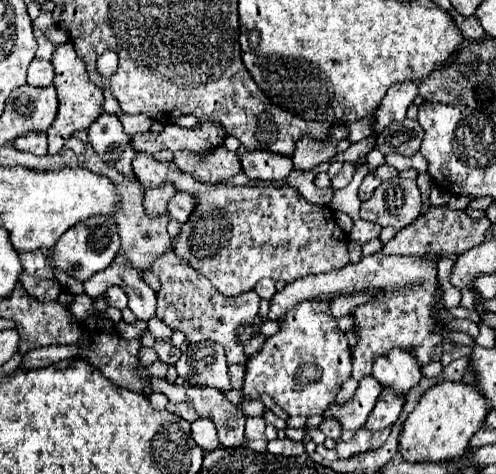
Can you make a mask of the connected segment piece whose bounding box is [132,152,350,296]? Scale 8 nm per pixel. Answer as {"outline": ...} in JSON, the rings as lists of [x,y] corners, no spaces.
{"outline":[[[136,152],[132,166],[144,188],[174,182],[176,190],[200,198],[196,216],[182,224],[182,232],[172,244],[222,294],[248,292],[260,278],[292,282],[306,274],[344,268],[350,262],[348,236],[338,228],[334,212],[328,206],[306,202],[292,186],[208,186],[180,172],[174,162],[158,162],[146,152]]]}

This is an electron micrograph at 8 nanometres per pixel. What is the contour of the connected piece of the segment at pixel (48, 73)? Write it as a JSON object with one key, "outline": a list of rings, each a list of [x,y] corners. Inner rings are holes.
{"outline":[[[32,60],[28,68],[28,84],[30,86],[52,86],[54,82],[54,66],[50,60]]]}

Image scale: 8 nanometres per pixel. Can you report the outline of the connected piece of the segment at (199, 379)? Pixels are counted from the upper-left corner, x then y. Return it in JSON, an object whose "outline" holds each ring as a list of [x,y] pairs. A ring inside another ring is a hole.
{"outline":[[[216,342],[188,344],[186,352],[182,352],[176,362],[176,372],[192,386],[210,386],[218,390],[230,390],[228,364],[224,356],[224,348]]]}

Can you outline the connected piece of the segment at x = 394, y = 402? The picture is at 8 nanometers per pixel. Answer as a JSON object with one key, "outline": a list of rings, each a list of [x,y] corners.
{"outline":[[[384,388],[382,394],[378,396],[378,402],[376,402],[374,410],[370,412],[364,428],[366,430],[382,430],[382,428],[392,426],[398,420],[402,406],[404,406],[404,400],[400,400],[400,396],[388,392]]]}

